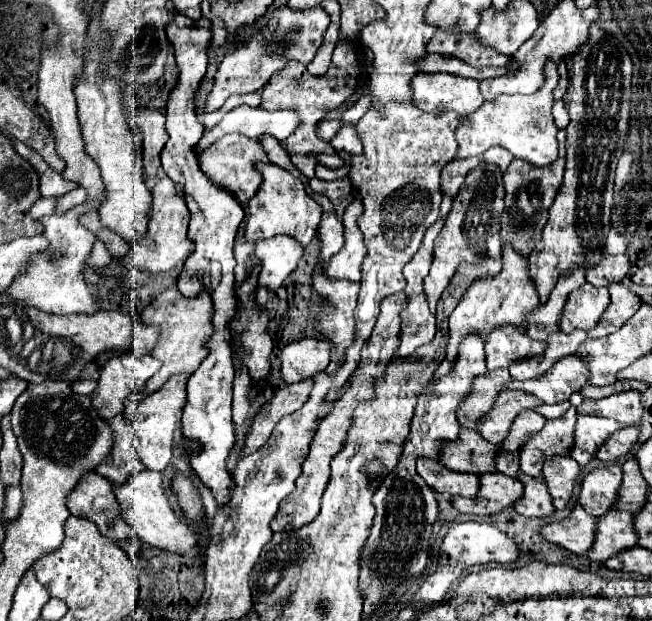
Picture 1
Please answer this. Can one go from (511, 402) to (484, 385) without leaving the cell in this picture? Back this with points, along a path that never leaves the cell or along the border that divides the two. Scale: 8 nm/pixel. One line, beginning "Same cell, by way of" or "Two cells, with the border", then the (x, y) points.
Two cells, with the border (476, 429), (476, 422), (480, 421), (480, 418), (483, 418), (483, 415), (487, 413), (487, 411), (495, 404), (498, 394), (507, 388)

